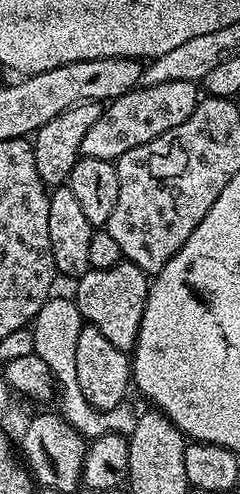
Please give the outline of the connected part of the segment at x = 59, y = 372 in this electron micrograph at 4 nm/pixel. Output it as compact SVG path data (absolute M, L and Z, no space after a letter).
M49 296L43 308L45 314L56 313L56 325L46 326L44 337L42 333L42 356L58 386L58 399L60 397L61 405L59 408L62 410L62 415L86 439L101 437L107 433L129 435L134 431L137 414L131 413L127 404L113 409L95 409L86 399L86 395L82 395L82 387L78 387L78 367L74 367L74 347L78 347L78 335L86 322L71 296L56 296Z

